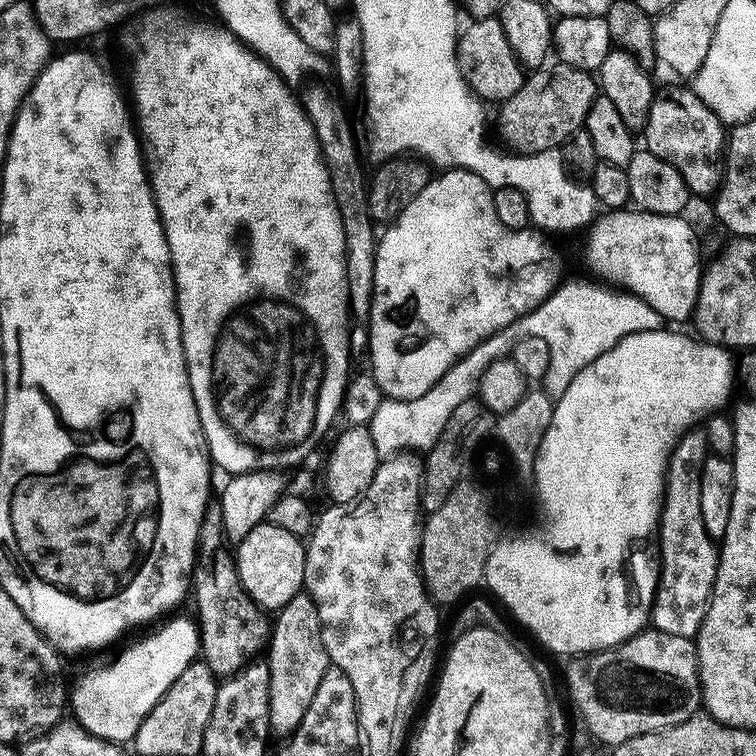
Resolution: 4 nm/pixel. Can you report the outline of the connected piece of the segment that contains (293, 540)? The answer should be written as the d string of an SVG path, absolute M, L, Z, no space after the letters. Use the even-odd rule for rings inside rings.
M266 522L254 526L246 538L242 538L234 548L236 569L244 594L258 609L278 610L290 602L304 588L304 554L306 544L301 537L289 534L278 526Z

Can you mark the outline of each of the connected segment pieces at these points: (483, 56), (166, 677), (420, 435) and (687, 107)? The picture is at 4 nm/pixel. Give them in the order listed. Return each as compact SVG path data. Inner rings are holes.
M487 16L468 23L472 24L466 25L465 28L463 25L456 41L456 59L459 60L460 69L468 78L473 92L486 102L503 102L518 94L526 79L526 68L512 49L499 19L496 16Z
M175 616L168 618L173 620L165 619L165 624L149 636L134 641L125 652L117 654L116 660L82 673L76 685L73 688L71 685L71 715L75 723L82 725L91 736L121 746L127 745L127 740L128 743L135 741L136 731L142 726L146 714L150 714L166 690L170 690L174 678L201 655L197 621Z
M507 324L490 338L484 339L474 350L468 352L454 364L421 398L410 400L383 399L375 410L368 425L374 446L382 458L421 448L427 450L437 441L449 421L450 415L462 404L471 399L480 385L482 374L493 361L511 355L521 336L512 336L512 324Z
M668 88L664 93L653 95L642 135L647 151L658 154L675 165L682 174L689 193L693 197L715 193L721 179L722 153L726 147L726 128L704 103L688 88Z

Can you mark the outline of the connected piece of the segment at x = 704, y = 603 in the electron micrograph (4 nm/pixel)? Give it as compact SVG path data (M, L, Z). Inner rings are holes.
M689 430L681 436L672 449L672 455L668 457L658 533L660 583L656 585L650 617L651 627L657 632L695 637L712 600L712 587L720 565L720 550L717 541L708 534L700 505L700 471L709 452L705 433Z

